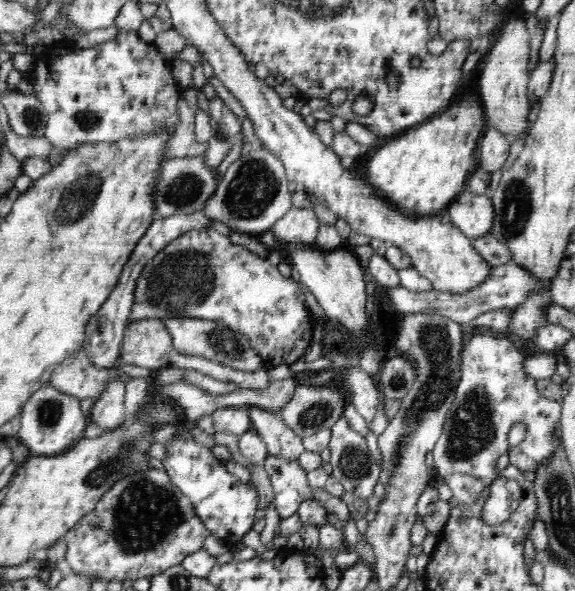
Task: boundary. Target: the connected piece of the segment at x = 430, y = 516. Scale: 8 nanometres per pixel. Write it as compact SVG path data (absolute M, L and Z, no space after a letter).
M432 484L421 492L417 512L423 519L428 534L438 536L450 515L449 501L442 500L437 488Z

